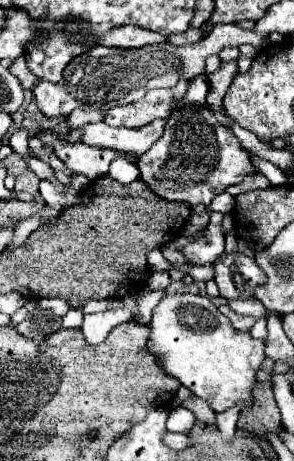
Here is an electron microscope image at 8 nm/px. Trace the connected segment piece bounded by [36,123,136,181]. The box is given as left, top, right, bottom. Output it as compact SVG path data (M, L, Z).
M40 123L36 127L36 137L46 143L46 145L52 145L54 147L54 153L60 157L60 161L74 173L82 173L86 175L90 181L102 177L108 173L108 165L114 157L124 157L128 161L136 161L132 157L126 157L118 151L106 151L106 149L94 149L94 147L88 147L84 143L76 143L76 145L68 145L64 143L62 139L58 139L52 131L46 131Z

